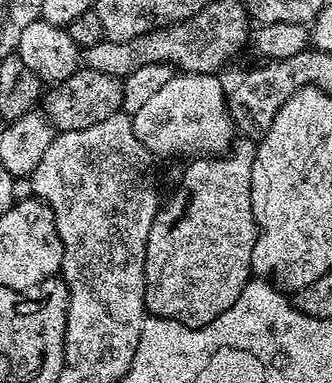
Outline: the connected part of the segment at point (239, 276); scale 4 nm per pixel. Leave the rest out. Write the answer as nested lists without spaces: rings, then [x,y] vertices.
[[[239,136],[227,152],[215,156],[213,159],[191,160],[187,164],[190,166],[182,173],[182,182],[179,183],[178,190],[167,201],[165,198],[164,204],[152,219],[152,229],[148,231],[148,243],[146,244],[146,290],[144,291],[144,299],[146,300],[146,312],[149,316],[172,319],[176,323],[186,325],[189,329],[195,329],[201,325],[212,323],[212,319],[224,315],[224,311],[228,311],[228,307],[232,307],[232,303],[236,303],[236,299],[240,299],[247,281],[251,280],[252,277],[250,272],[252,247],[256,247],[256,239],[258,238],[258,224],[252,215],[252,163],[254,162],[255,148],[256,145],[253,140]]]

